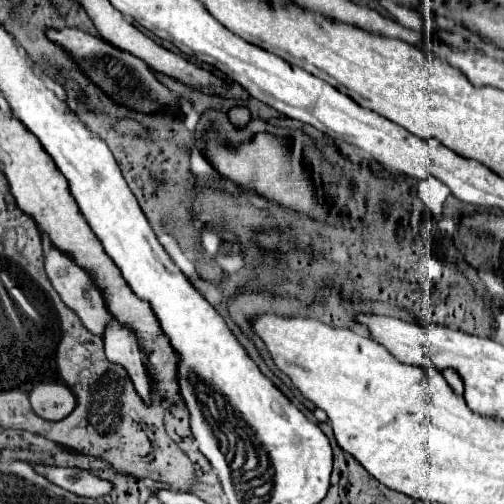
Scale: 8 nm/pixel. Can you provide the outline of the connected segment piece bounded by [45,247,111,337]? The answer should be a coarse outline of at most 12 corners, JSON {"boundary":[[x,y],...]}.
{"boundary":[[45,249],[45,271],[85,329],[103,337],[109,313],[89,275]]}

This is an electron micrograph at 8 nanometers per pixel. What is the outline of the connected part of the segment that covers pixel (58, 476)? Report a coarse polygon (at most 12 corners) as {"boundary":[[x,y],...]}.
{"boundary":[[33,465],[55,485],[99,499],[113,485],[83,469]]}

